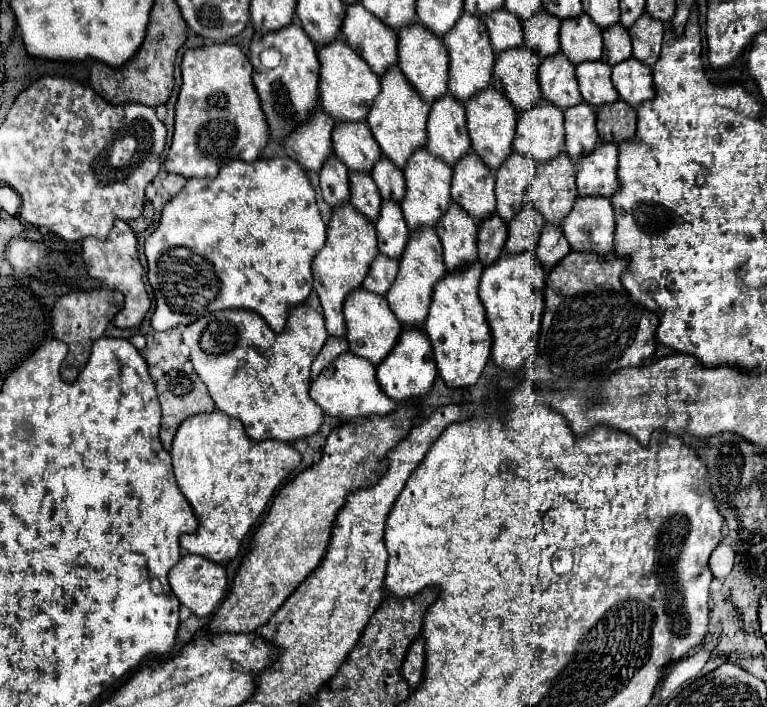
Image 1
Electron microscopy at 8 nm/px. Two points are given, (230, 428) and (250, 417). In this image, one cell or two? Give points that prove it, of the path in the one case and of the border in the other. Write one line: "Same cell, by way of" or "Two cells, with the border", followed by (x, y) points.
Two cells, with the border (216, 410), (222, 411), (229, 415), (229, 417), (234, 417), (241, 421), (247, 437), (253, 441), (277, 440), (293, 444)

